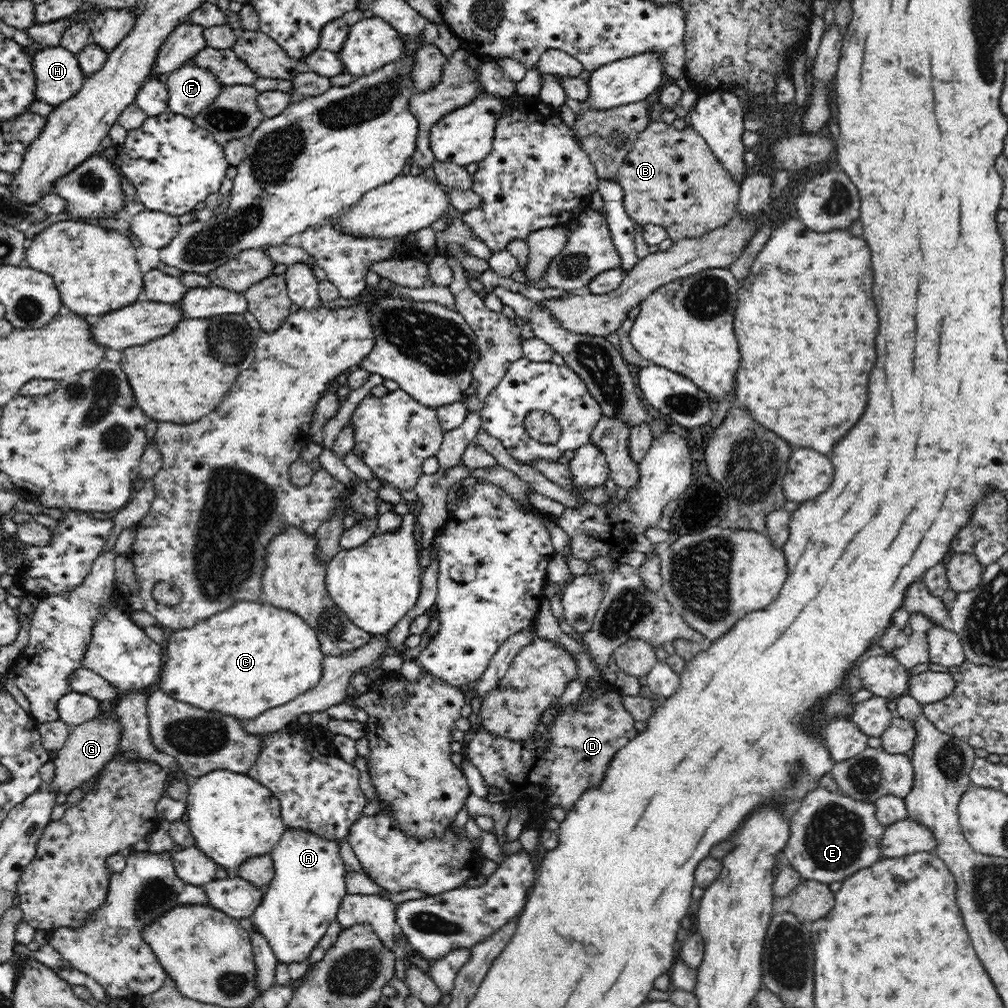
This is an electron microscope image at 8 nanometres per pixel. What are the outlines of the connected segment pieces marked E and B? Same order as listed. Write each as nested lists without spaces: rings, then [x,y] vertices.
[[[827,773],[790,814],[790,840],[786,842],[782,856],[804,879],[817,880],[827,885],[843,881],[880,860],[885,828],[886,825],[877,819],[875,803],[850,798]]]
[[[651,122],[642,132],[619,166],[615,181],[623,190],[626,214],[638,225],[661,226],[673,242],[684,238],[700,238],[722,225],[728,224],[739,206],[739,186],[723,164],[714,156],[706,139],[694,127],[683,124]]]

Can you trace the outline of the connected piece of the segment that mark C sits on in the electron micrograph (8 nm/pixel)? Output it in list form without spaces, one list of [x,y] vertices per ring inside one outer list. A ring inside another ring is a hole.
[[[240,600],[192,628],[178,629],[163,645],[165,658],[157,686],[164,694],[242,722],[314,688],[325,657],[314,629],[303,618],[263,600]]]

